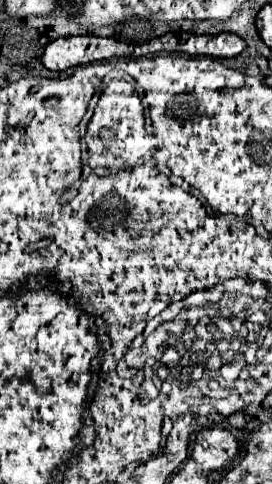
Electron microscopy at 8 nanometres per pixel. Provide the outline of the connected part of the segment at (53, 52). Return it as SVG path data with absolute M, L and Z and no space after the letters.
M61 37L47 45L43 65L51 71L65 71L75 65L111 59L111 39L103 37Z

